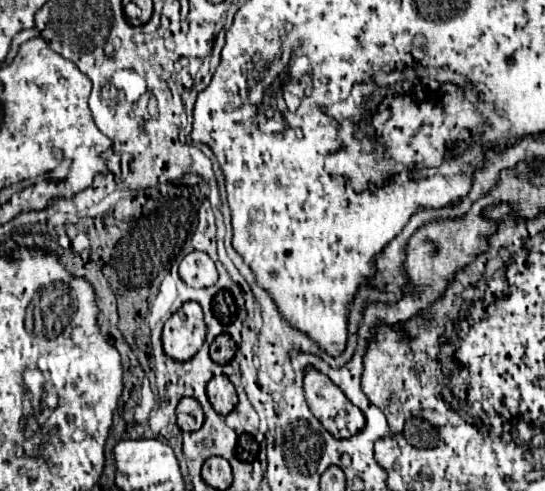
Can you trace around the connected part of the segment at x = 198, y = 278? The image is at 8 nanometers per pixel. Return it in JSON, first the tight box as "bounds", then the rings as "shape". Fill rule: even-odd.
{"bounds":[179,252,217,288],"shape":[[[191,252],[179,264],[179,276],[191,288],[205,288],[217,282],[217,268],[215,262],[205,252]]]}

